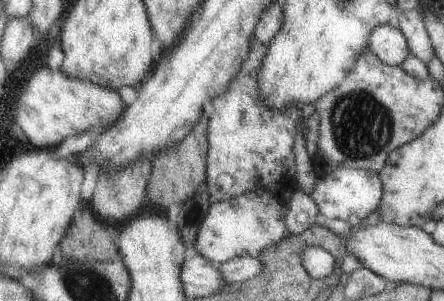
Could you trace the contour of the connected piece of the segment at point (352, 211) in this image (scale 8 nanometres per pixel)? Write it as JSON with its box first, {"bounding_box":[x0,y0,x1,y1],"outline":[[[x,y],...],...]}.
{"bounding_box":[309,167,382,227],"outline":[[[337,167],[329,174],[323,174],[321,178],[316,178],[309,196],[315,202],[319,215],[326,219],[349,222],[350,226],[353,227],[378,207],[382,194],[382,184],[376,172]]]}

